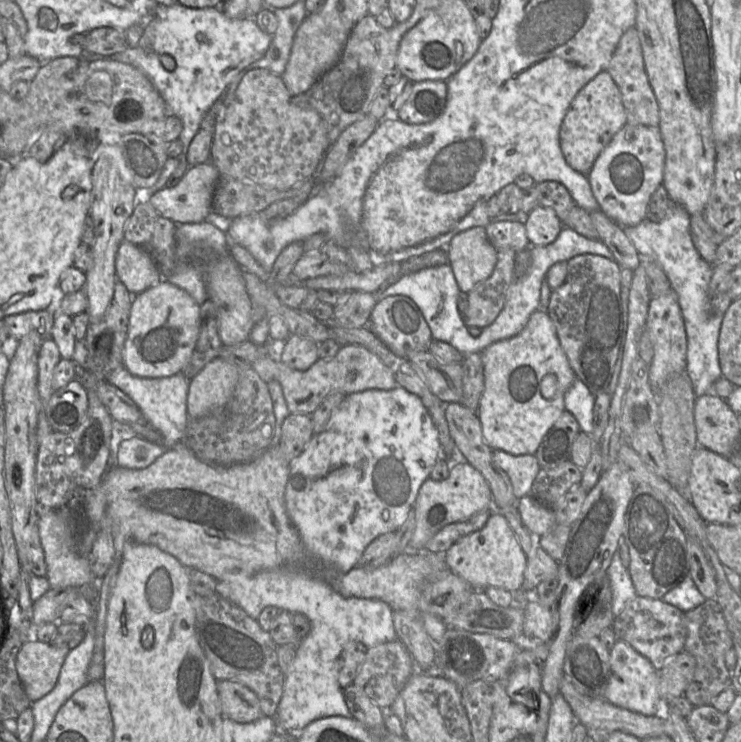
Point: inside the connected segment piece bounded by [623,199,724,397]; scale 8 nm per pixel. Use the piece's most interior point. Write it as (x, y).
(669, 243)

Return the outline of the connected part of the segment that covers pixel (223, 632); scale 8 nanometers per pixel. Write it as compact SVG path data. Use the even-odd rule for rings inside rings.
M217 592L210 596L194 598L196 611L196 633L199 643L209 662L210 671L216 680L233 680L250 688L258 697L263 716L275 717L284 691L285 673L282 672L277 655L278 645L272 640L257 620L251 618L242 608L224 599Z

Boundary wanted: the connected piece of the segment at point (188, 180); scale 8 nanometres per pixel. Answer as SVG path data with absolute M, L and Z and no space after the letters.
M210 161L190 166L175 187L164 187L151 197L150 203L163 217L175 223L203 222L212 211L213 193L219 177L217 167Z

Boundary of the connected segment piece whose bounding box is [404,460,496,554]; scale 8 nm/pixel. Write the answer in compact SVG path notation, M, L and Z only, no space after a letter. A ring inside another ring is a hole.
M456 460L451 463L449 476L442 481L434 481L427 478L421 485L414 503L416 525L413 535L404 550L406 554L414 554L423 551L425 544L443 527L448 524L465 520L468 517L490 508L491 512L496 511L493 506L493 497L490 487L482 474L464 460Z

